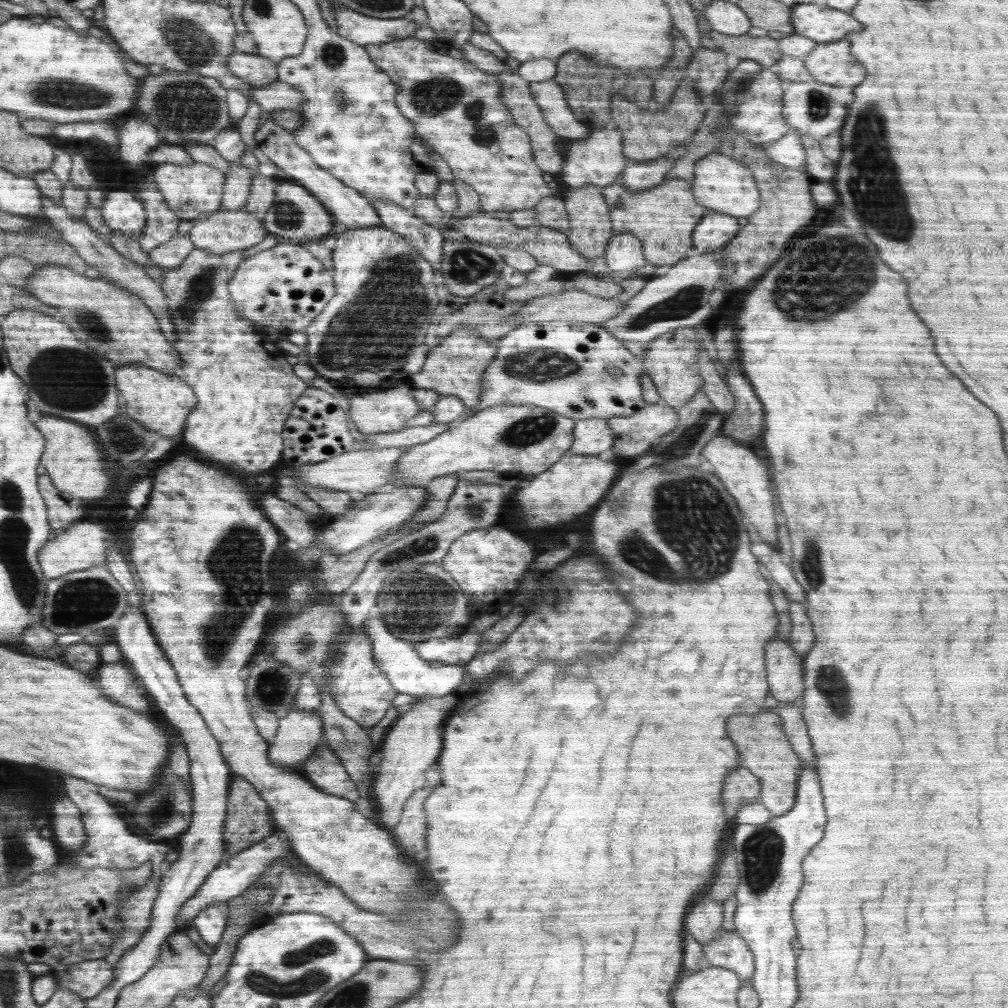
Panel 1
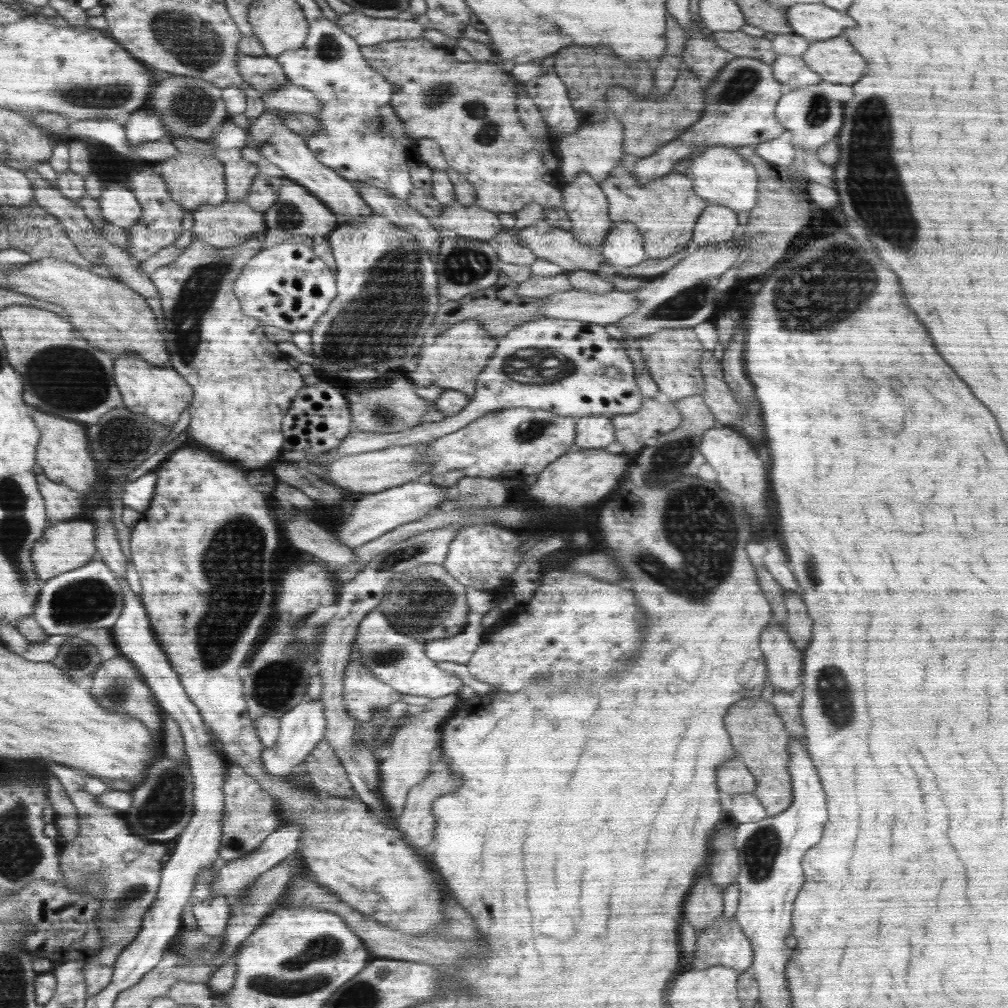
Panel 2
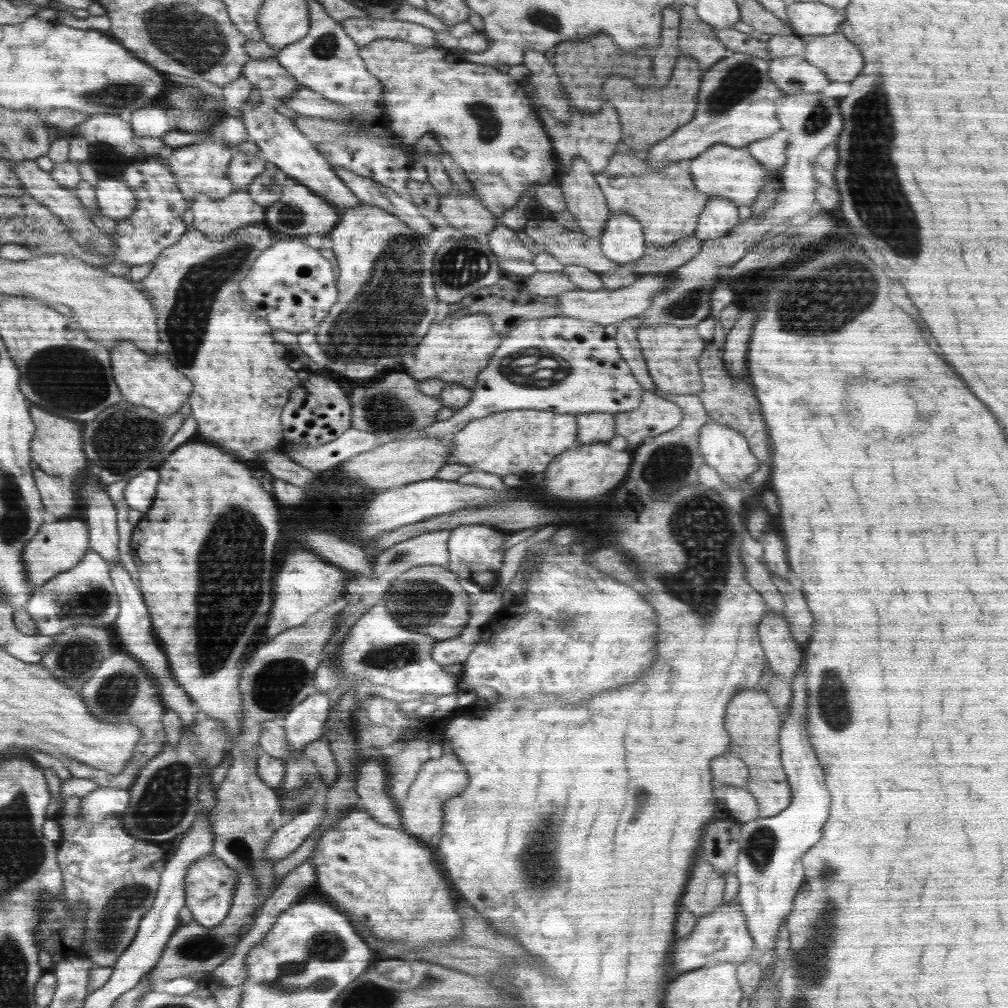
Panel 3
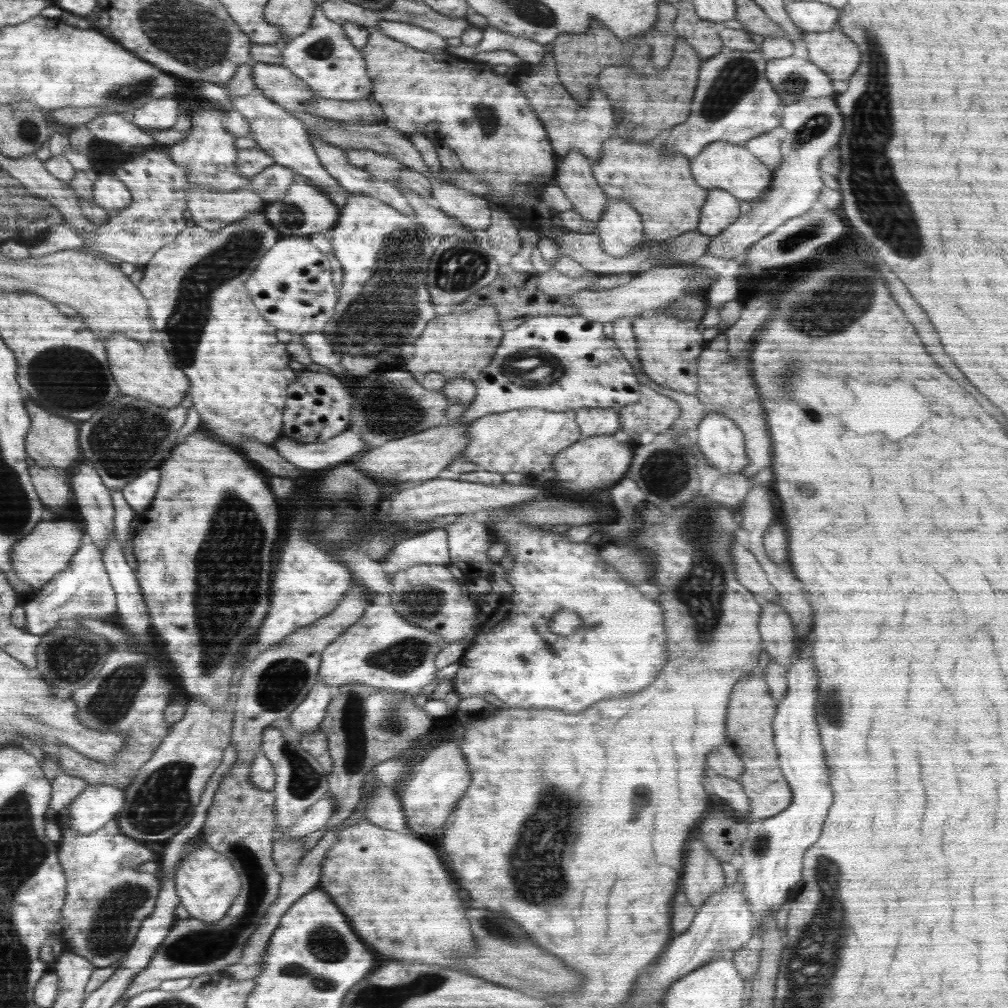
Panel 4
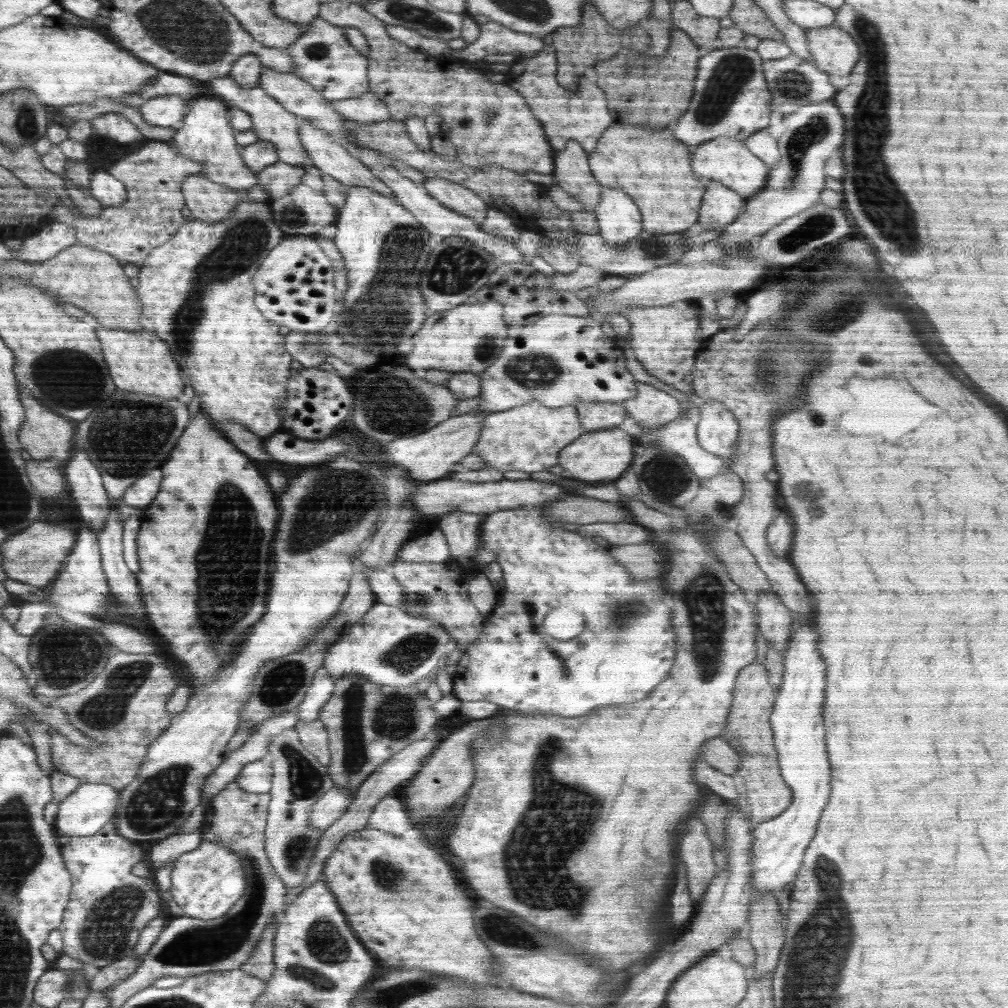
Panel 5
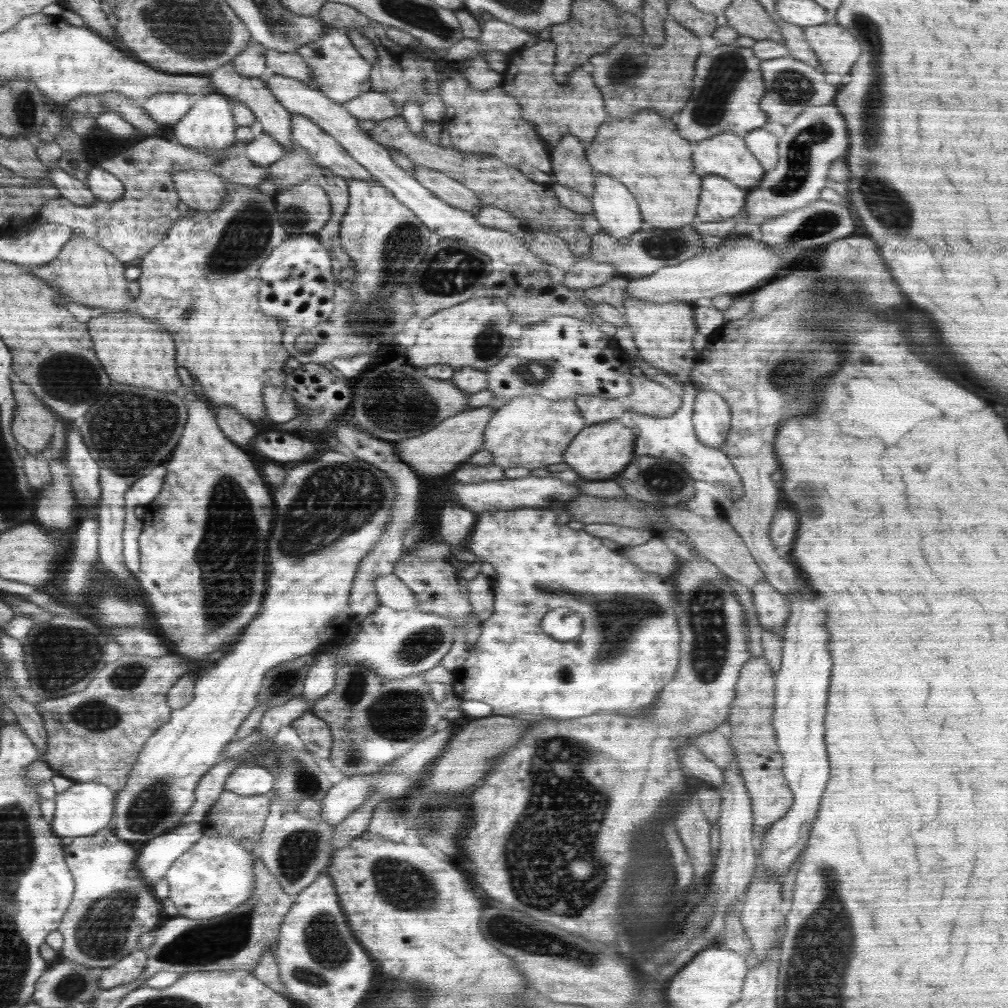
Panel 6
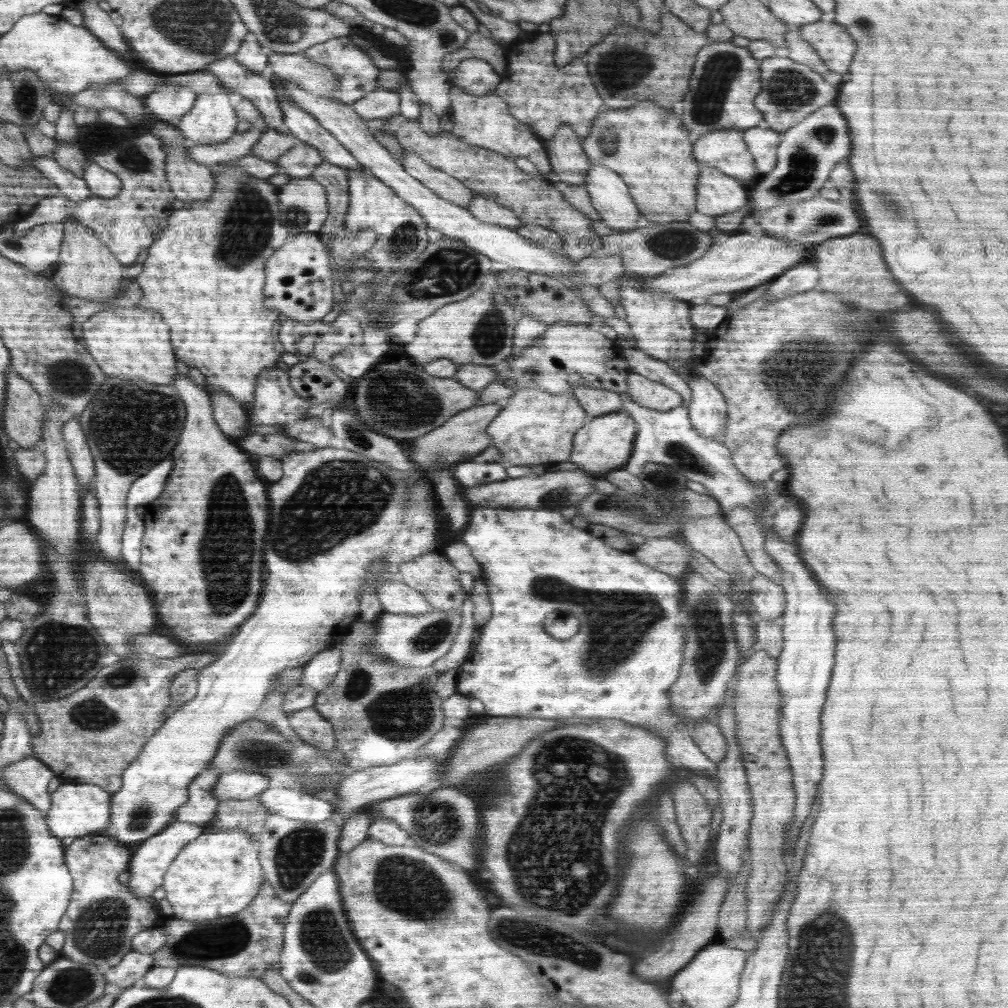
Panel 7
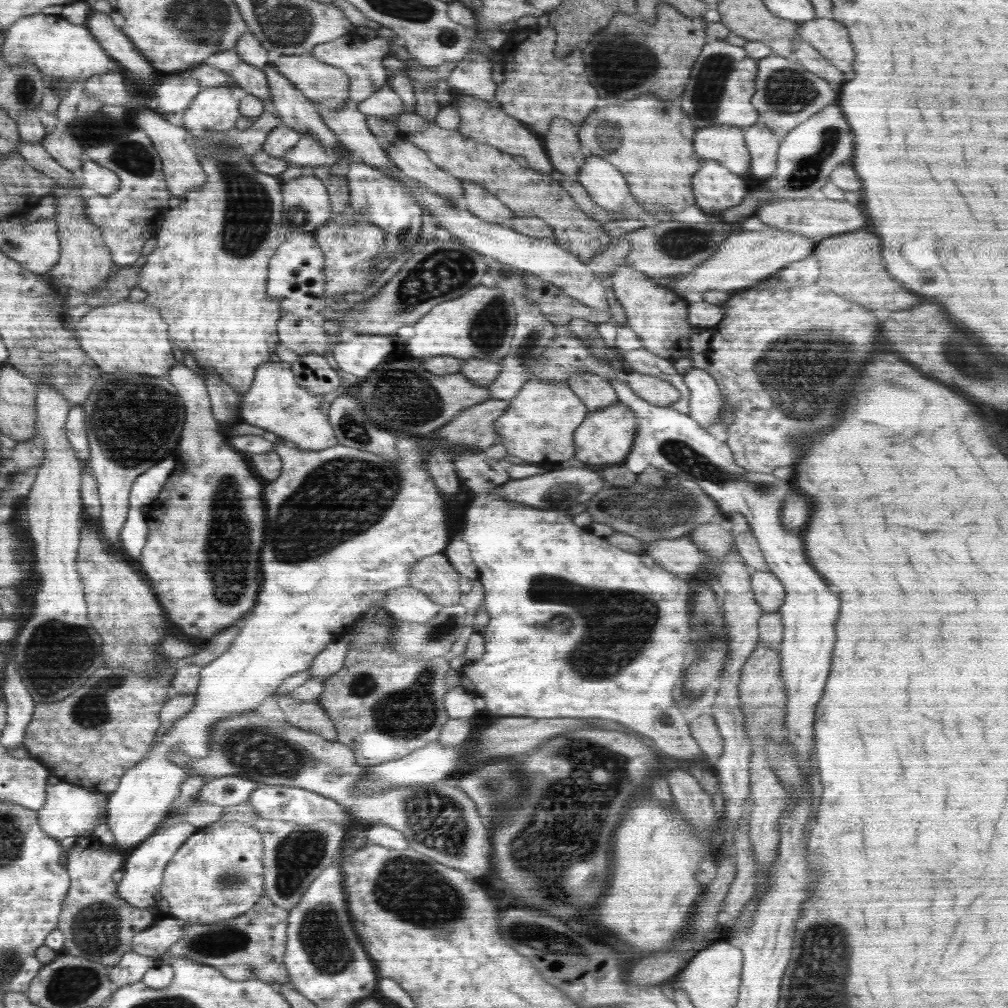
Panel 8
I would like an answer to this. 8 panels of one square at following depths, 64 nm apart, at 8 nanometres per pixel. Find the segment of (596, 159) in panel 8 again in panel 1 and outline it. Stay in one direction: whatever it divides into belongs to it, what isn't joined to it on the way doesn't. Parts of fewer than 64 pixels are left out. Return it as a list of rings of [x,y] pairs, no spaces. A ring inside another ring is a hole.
[[[632,234],[613,235],[602,256],[611,272],[636,273],[646,268],[642,242]]]

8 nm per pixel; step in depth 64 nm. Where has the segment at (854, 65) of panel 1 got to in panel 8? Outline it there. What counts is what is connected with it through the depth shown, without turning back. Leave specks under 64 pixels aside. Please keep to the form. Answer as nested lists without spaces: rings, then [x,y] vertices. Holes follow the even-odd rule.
[[[817,18],[801,23],[799,36],[812,45],[830,64],[846,74],[852,70],[854,48],[844,24],[834,19]]]

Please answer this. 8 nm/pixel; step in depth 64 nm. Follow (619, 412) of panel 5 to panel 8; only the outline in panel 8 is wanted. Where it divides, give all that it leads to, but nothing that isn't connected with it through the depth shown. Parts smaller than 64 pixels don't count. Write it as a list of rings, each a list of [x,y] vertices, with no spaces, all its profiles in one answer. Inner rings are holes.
[[[576,370],[574,376],[568,378],[568,386],[586,405],[589,412],[608,408],[619,402],[615,388],[607,380],[592,372]]]

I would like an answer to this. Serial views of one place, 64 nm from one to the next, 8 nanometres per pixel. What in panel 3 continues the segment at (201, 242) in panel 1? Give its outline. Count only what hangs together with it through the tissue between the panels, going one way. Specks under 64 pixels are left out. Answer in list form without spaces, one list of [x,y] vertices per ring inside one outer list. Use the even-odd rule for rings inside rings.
[[[246,189],[233,190],[222,198],[198,194],[189,204],[194,214],[191,227],[208,236],[208,240],[222,240],[234,230],[265,222],[265,209],[254,202]]]

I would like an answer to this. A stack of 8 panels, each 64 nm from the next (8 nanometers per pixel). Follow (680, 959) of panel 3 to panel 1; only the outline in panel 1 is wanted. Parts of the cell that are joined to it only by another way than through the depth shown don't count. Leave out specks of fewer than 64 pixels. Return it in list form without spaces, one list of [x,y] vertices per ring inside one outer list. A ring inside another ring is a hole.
[[[720,928],[710,944],[701,946],[706,946],[702,952],[704,952],[708,964],[736,972],[744,984],[752,980],[752,974],[754,974],[753,954],[736,930],[727,931]]]

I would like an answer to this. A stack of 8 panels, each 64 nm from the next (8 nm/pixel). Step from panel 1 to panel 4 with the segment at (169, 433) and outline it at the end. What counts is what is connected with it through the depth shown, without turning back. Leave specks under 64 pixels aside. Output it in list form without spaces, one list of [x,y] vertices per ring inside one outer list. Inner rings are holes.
[[[111,335],[104,339],[104,344],[112,364],[111,372],[114,374],[116,384],[119,384],[120,393],[147,401],[164,410],[177,408],[189,393],[191,385],[189,378],[180,368],[176,368],[176,364],[172,364],[166,350],[160,344],[154,342],[144,344],[123,335]]]

